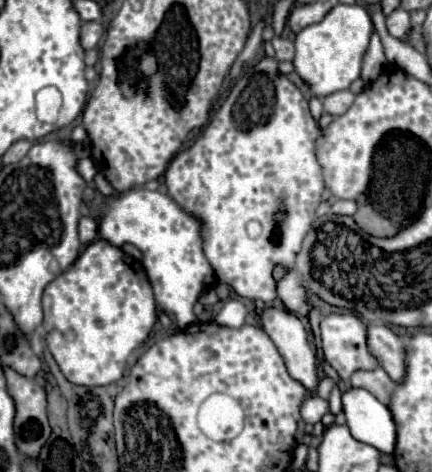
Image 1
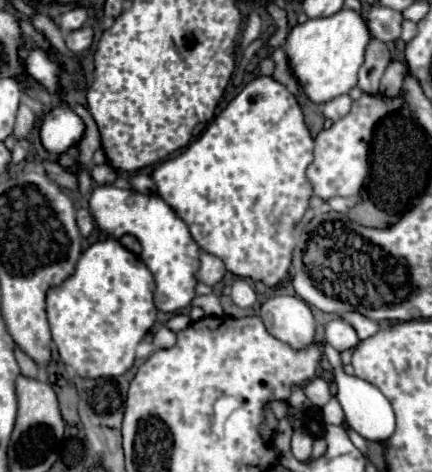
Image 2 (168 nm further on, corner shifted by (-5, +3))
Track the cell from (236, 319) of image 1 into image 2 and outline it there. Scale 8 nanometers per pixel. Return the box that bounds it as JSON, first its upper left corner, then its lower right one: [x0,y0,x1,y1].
[230,279,258,309]

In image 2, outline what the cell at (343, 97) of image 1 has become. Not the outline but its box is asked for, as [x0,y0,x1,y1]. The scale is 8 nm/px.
[322,95,352,121]

